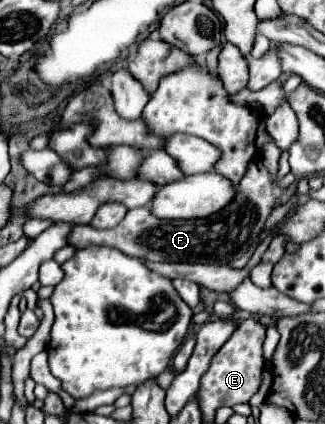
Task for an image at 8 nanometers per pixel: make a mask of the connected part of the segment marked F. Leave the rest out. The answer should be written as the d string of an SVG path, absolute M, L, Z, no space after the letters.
M252 162L248 174L236 186L234 200L224 210L198 220L158 220L150 214L150 206L128 210L124 220L110 230L96 230L90 226L76 226L70 244L86 248L90 244L112 246L128 256L148 258L152 262L200 262L200 264L228 264L246 254L250 244L262 232L270 212L276 206L276 192L268 170L260 162Z

